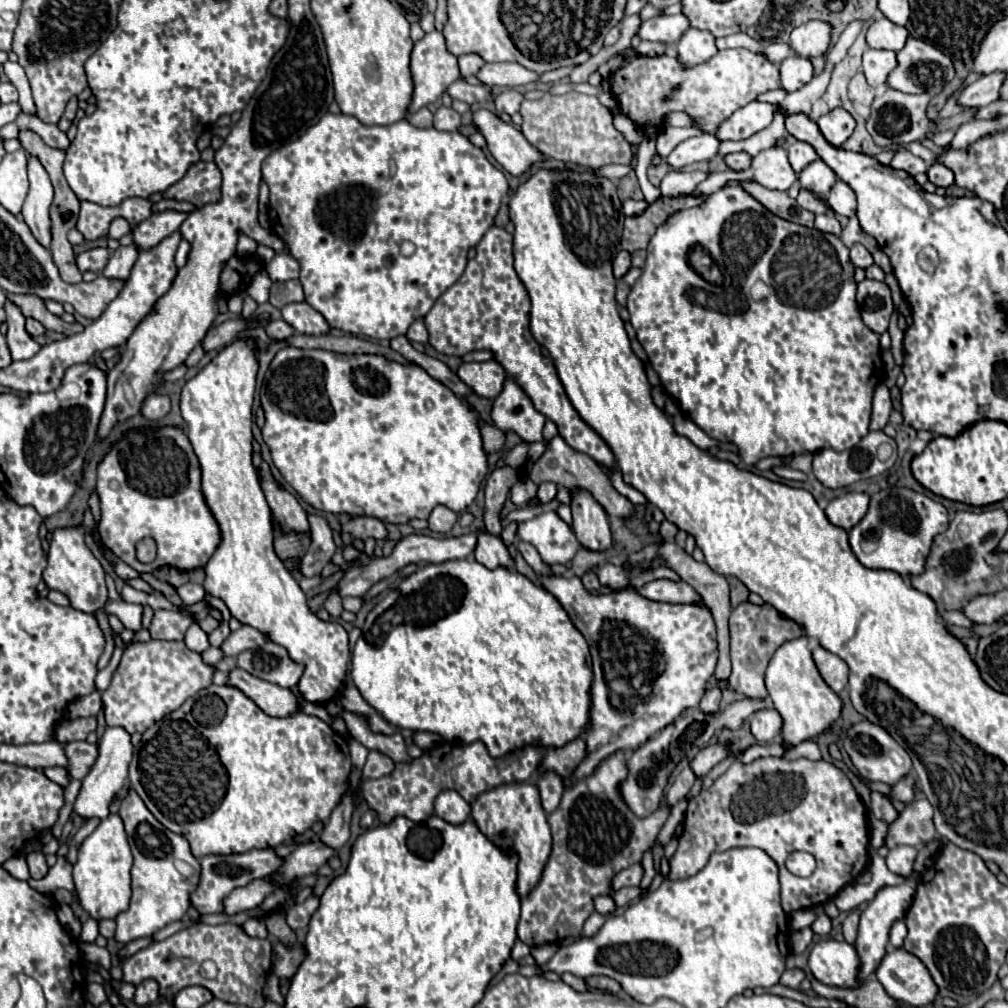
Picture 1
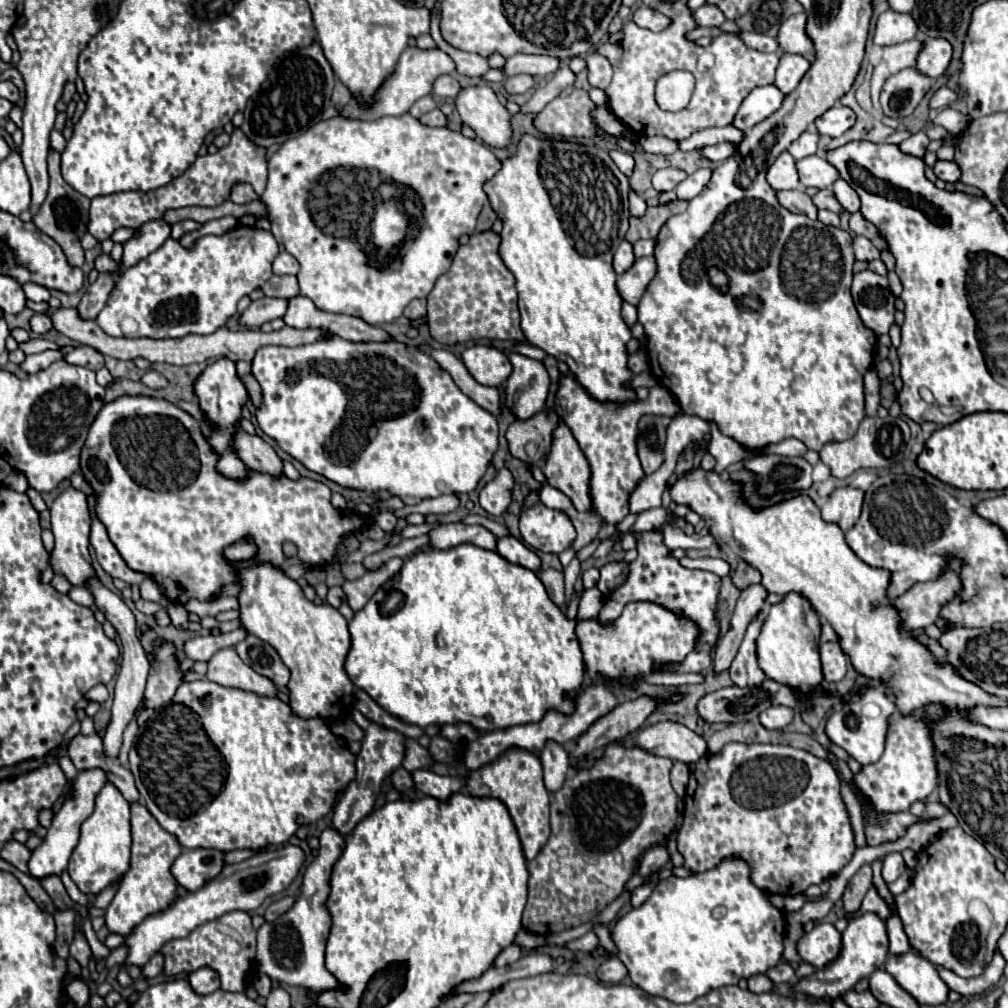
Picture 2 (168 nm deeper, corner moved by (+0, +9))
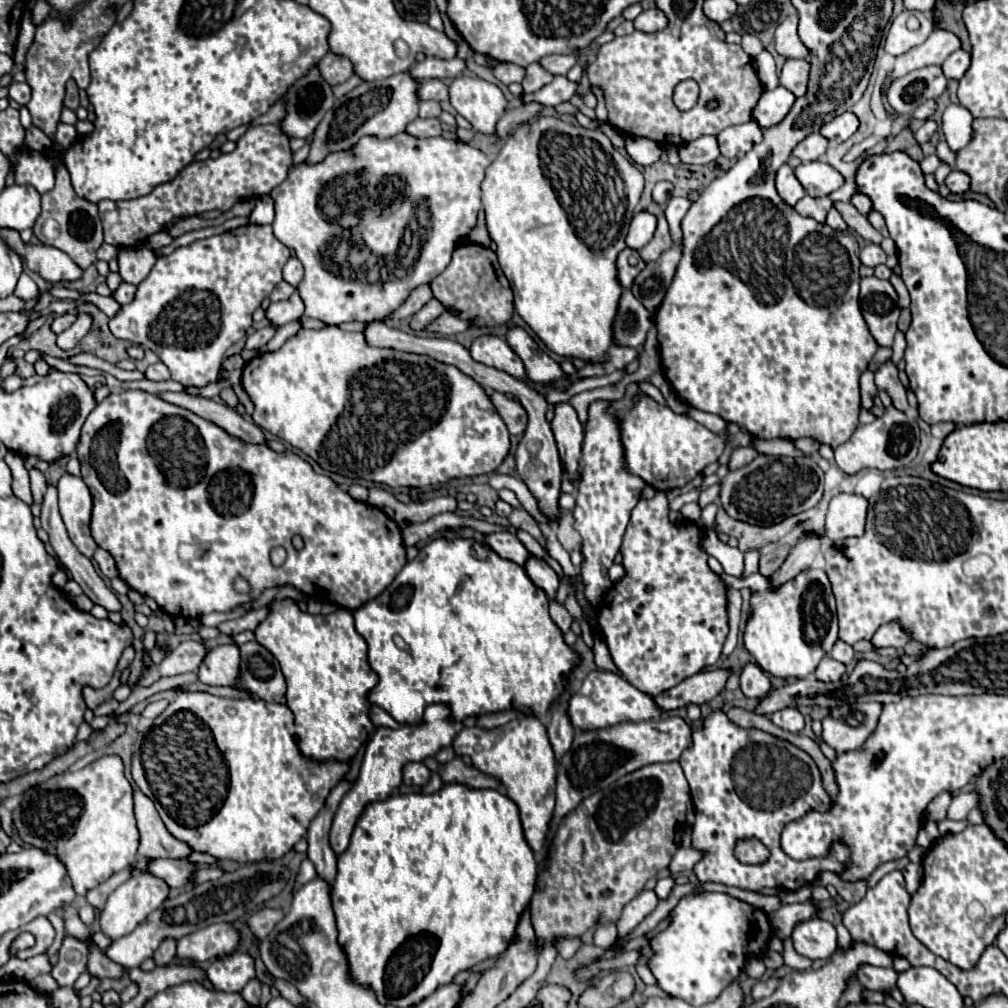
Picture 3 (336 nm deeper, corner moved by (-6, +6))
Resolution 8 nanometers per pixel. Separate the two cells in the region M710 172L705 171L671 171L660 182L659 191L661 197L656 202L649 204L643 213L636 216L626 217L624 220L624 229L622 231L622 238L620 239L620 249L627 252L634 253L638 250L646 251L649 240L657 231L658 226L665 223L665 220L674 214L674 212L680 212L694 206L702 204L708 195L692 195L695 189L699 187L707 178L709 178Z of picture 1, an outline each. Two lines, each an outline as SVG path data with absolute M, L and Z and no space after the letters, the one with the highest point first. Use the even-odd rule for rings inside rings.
M671 171L660 182L659 191L665 197L685 196L695 192L707 178L710 172L705 171Z
M685 195L677 197L662 196L656 202L649 204L643 213L626 217L620 239L620 249L634 253L646 251L649 240L657 231L658 226L674 214L702 204L708 195Z

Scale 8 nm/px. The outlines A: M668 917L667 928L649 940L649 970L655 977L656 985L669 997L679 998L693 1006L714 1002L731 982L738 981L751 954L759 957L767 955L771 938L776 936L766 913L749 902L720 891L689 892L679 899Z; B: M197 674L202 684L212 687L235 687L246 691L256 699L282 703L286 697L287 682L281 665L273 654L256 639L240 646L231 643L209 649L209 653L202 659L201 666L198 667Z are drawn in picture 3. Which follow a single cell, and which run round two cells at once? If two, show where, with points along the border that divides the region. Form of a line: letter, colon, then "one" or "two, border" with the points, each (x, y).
A: one
B: two, border (238, 646), (240, 673), (233, 684), (234, 686)

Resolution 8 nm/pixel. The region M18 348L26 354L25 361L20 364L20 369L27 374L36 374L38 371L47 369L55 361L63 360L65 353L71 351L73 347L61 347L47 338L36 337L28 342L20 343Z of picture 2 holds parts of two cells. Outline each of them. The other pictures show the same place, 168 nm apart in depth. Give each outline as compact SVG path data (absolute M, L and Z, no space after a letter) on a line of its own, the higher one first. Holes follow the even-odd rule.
M41 337L32 338L28 342L20 343L18 348L25 352L26 356L43 353L43 351L48 350L62 349L62 347L60 345L57 345L57 343L55 343L54 341Z
M63 346L61 350L48 350L43 353L26 356L25 361L20 364L22 369L27 374L36 374L38 371L47 369L49 365L55 361L63 360L65 353L71 351L71 346Z

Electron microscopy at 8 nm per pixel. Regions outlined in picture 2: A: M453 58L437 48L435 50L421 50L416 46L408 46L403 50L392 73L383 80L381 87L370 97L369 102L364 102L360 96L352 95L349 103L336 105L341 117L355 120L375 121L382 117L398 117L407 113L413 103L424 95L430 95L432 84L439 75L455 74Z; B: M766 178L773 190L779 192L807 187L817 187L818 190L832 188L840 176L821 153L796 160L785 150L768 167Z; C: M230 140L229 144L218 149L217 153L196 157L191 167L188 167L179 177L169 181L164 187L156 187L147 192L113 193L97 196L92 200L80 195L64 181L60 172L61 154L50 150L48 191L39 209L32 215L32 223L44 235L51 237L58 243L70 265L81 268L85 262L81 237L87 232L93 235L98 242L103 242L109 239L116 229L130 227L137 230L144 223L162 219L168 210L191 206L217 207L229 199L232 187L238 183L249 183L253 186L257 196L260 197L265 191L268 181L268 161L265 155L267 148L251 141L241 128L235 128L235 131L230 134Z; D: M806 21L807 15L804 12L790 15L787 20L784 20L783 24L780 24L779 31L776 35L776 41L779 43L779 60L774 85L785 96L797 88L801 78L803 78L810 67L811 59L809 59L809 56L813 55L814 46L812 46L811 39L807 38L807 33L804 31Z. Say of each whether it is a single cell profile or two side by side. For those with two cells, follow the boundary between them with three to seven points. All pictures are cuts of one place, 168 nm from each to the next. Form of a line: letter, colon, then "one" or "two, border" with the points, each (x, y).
A: one
B: two, border (796, 160), (795, 169), (797, 176), (804, 187)
C: two, border (90, 200), (88, 216), (88, 231)
D: two, border (779, 53), (798, 53), (808, 57)

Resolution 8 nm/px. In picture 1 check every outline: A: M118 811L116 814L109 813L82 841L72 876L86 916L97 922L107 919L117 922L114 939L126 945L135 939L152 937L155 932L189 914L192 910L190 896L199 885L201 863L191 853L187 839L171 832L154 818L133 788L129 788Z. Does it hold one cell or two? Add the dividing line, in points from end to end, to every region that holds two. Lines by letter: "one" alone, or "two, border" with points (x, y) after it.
A: two, border (116, 814), (121, 819), (132, 856), (130, 868), (132, 891), (128, 907), (114, 920)

